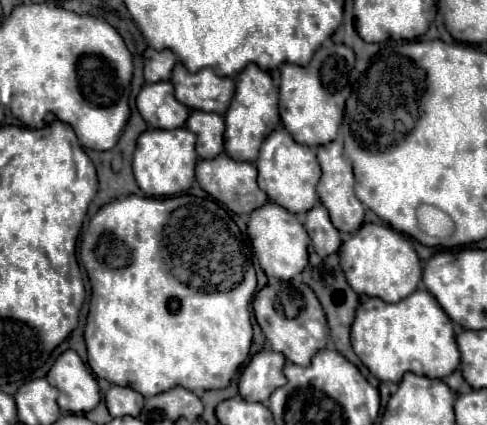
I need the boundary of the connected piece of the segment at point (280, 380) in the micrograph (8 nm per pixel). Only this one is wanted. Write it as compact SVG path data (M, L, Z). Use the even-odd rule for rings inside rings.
M263 349L257 355L253 355L251 363L243 369L239 379L239 393L247 401L259 401L265 403L271 397L271 391L287 383L283 375L285 357Z

